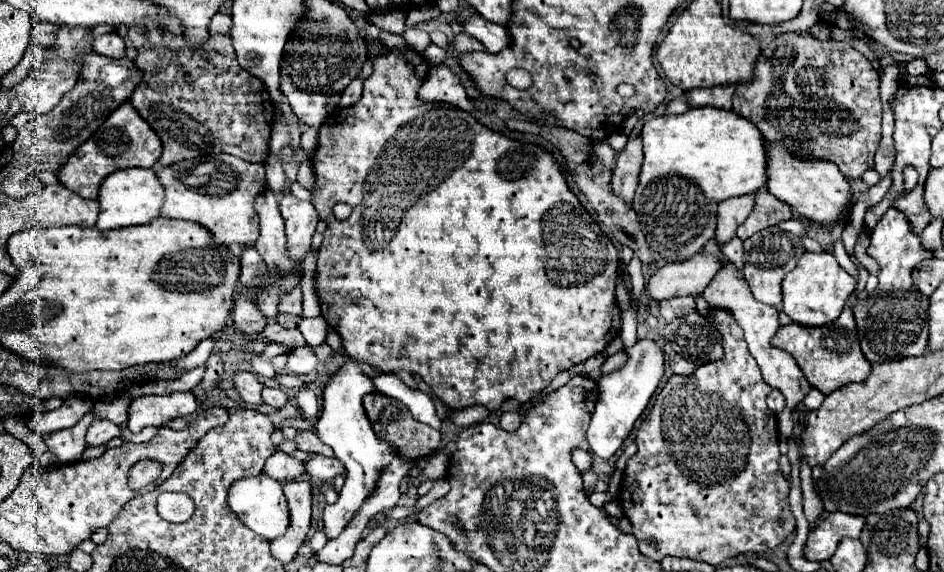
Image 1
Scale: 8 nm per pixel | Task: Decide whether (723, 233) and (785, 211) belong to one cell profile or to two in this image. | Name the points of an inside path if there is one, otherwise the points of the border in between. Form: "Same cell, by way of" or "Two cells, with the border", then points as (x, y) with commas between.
Two cells, with the border (737, 236), (738, 226), (745, 222), (746, 218), (752, 213), (755, 206), (755, 194)

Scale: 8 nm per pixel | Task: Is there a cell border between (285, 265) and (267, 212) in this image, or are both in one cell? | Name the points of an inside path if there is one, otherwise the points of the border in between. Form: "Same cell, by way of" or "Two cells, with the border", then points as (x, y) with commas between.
Same cell, by way of (278, 258)

